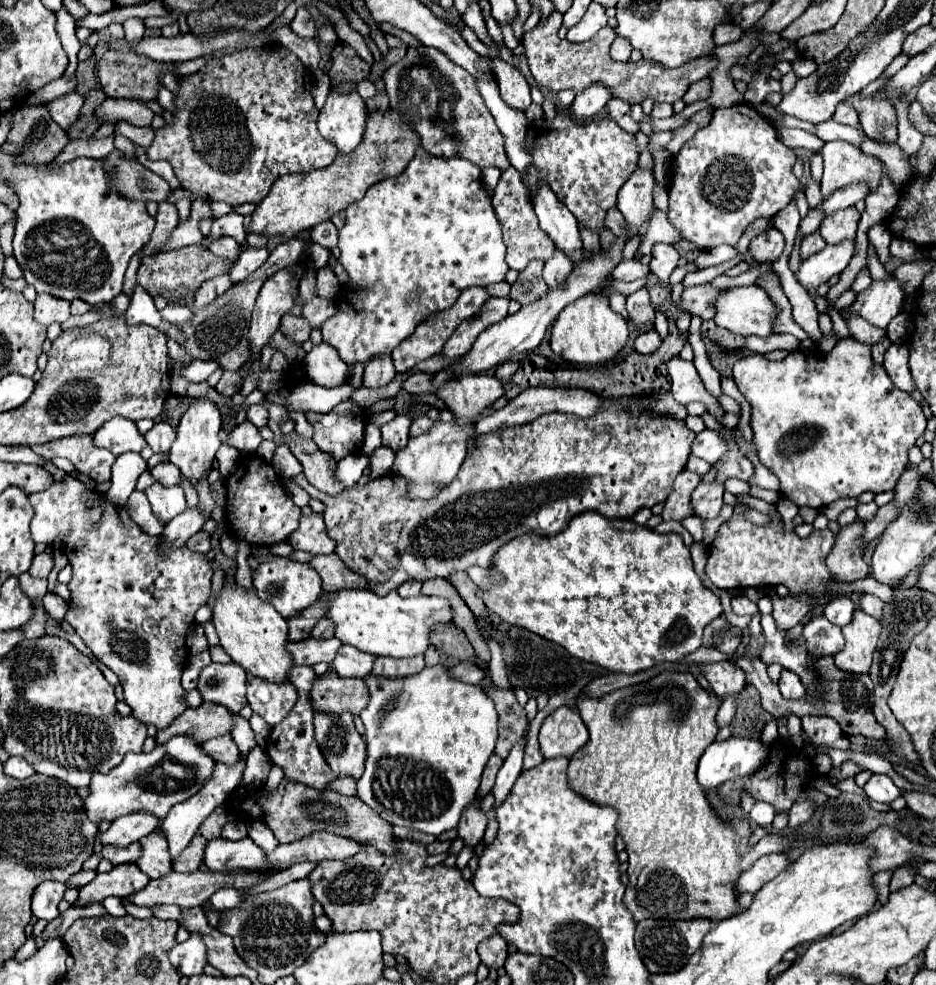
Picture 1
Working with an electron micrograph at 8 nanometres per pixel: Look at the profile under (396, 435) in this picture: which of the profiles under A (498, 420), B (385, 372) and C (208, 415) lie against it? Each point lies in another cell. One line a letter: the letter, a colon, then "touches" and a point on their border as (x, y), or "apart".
A: apart
B: apart
C: apart

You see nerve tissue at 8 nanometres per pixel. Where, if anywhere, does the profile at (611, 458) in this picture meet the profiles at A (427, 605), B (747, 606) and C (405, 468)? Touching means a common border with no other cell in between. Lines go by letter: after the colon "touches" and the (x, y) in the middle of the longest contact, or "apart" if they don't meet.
A: touches (380, 594)
B: apart
C: touches (438, 487)

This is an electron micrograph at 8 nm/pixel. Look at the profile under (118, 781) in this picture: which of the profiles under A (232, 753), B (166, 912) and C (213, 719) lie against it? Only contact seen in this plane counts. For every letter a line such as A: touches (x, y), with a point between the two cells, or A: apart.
A: touches (207, 753)
B: apart
C: touches (180, 735)

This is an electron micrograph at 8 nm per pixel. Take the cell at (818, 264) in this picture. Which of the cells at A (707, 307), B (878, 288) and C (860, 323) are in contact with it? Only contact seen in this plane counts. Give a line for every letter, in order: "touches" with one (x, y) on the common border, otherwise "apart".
A: apart
B: apart
C: apart

